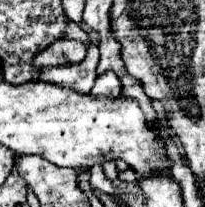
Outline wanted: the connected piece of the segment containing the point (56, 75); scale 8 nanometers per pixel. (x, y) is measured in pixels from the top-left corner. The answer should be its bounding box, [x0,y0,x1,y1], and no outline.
[39,41,99,93]

